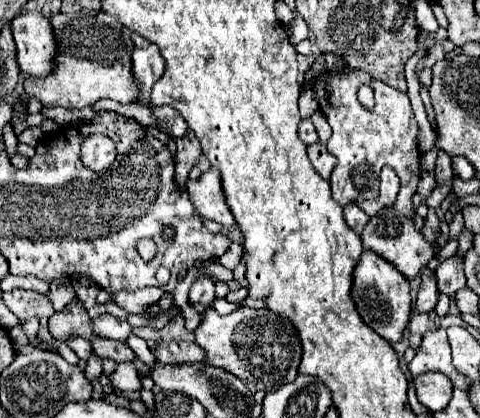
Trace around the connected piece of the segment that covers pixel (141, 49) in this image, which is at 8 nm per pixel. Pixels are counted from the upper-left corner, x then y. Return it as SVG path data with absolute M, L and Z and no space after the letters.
M132 32L131 40L134 43L133 55L131 55L131 63L133 63L133 79L139 87L139 105L149 105L151 101L151 89L153 83L159 81L163 77L165 71L165 61L159 53L159 47L145 41L145 38L139 34Z

